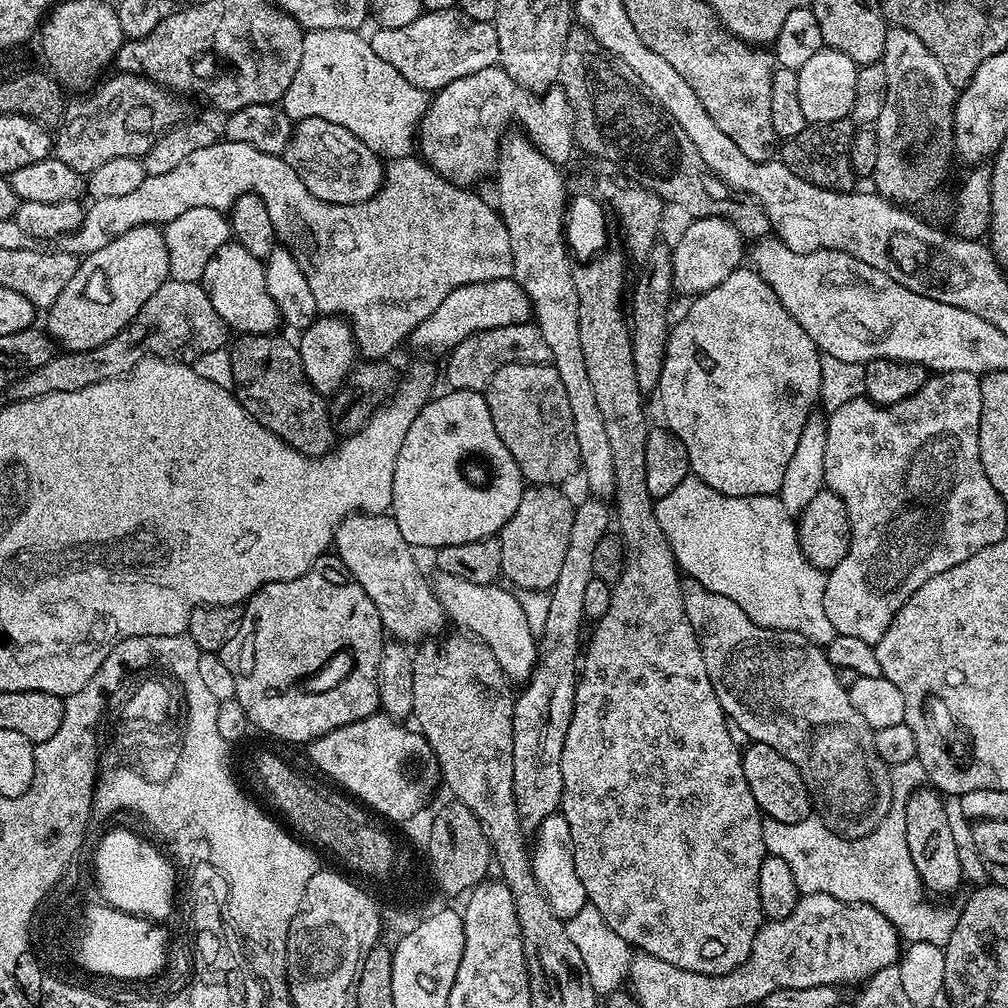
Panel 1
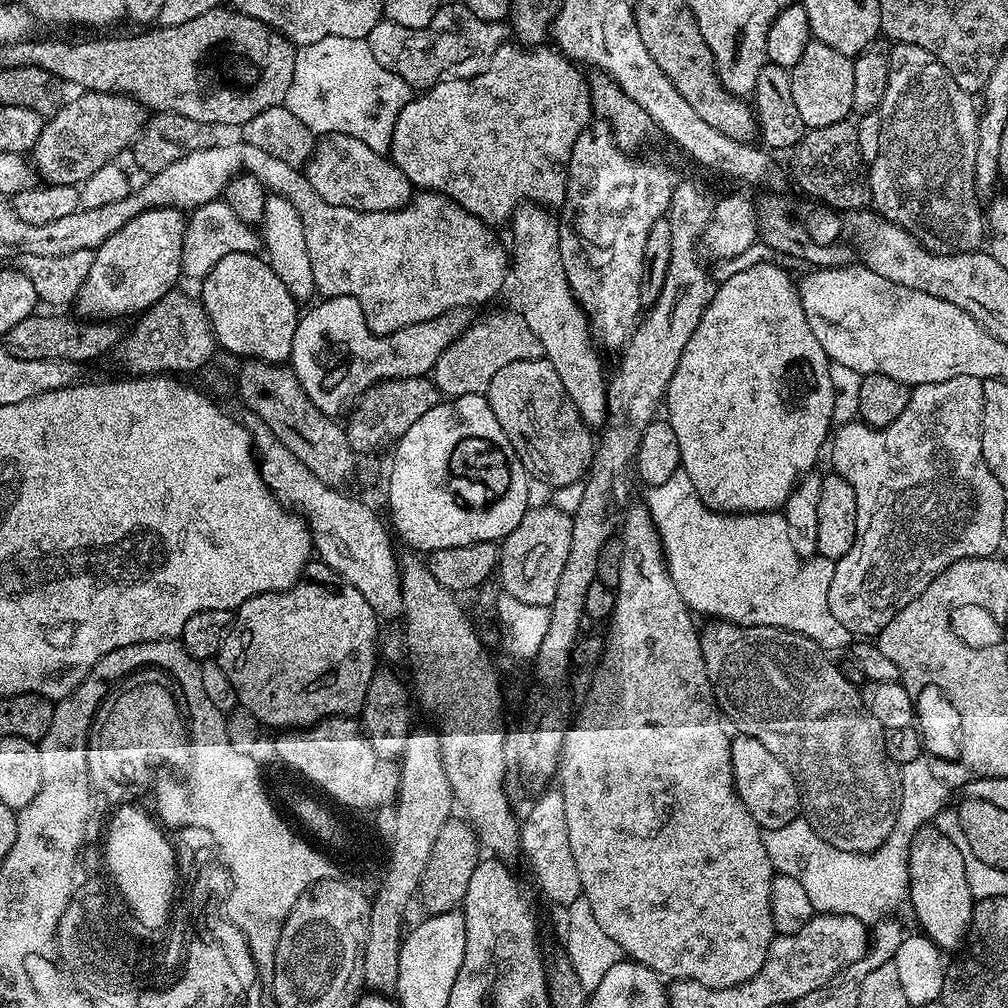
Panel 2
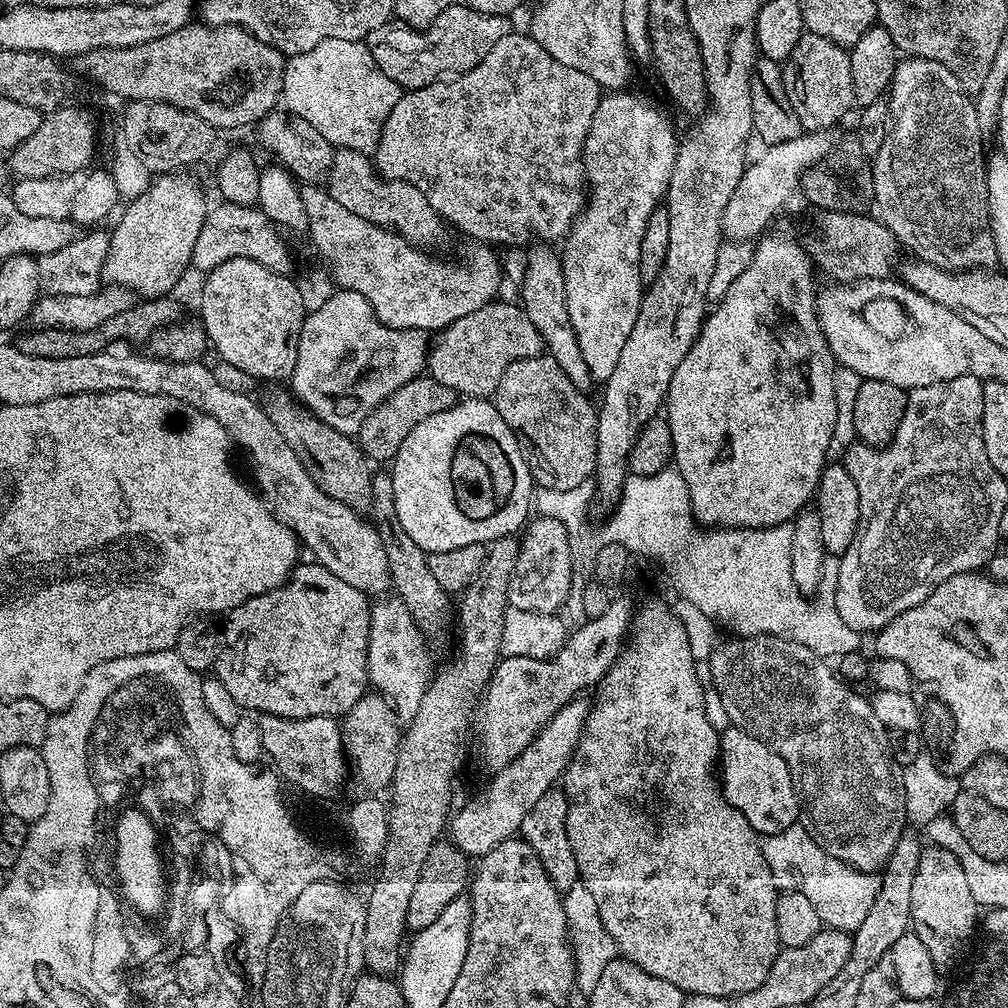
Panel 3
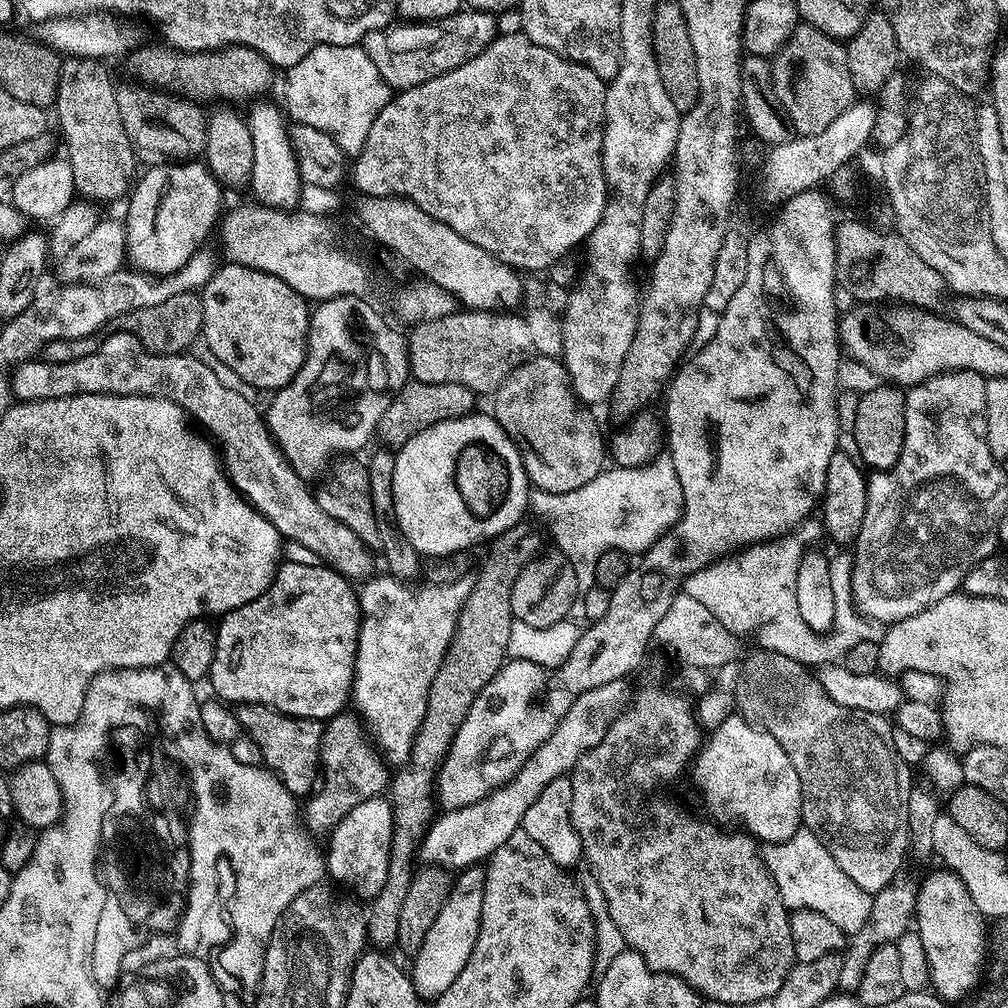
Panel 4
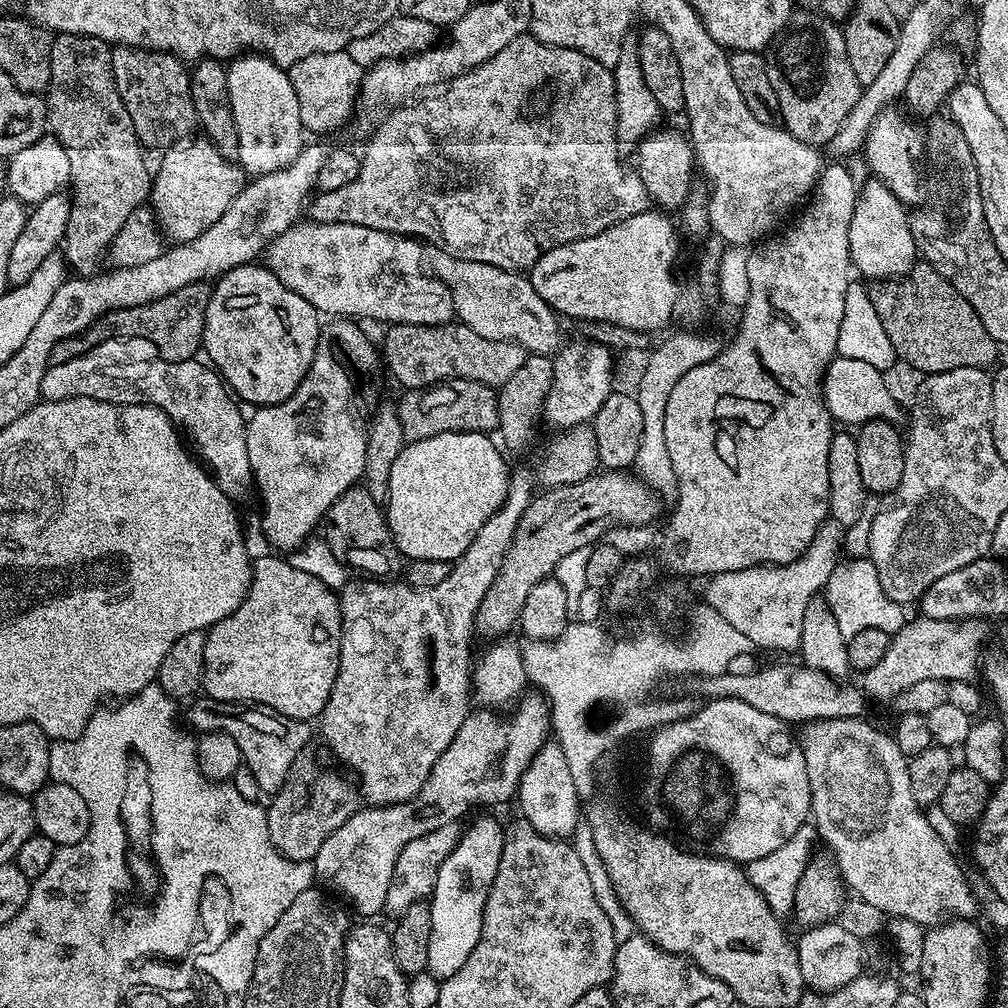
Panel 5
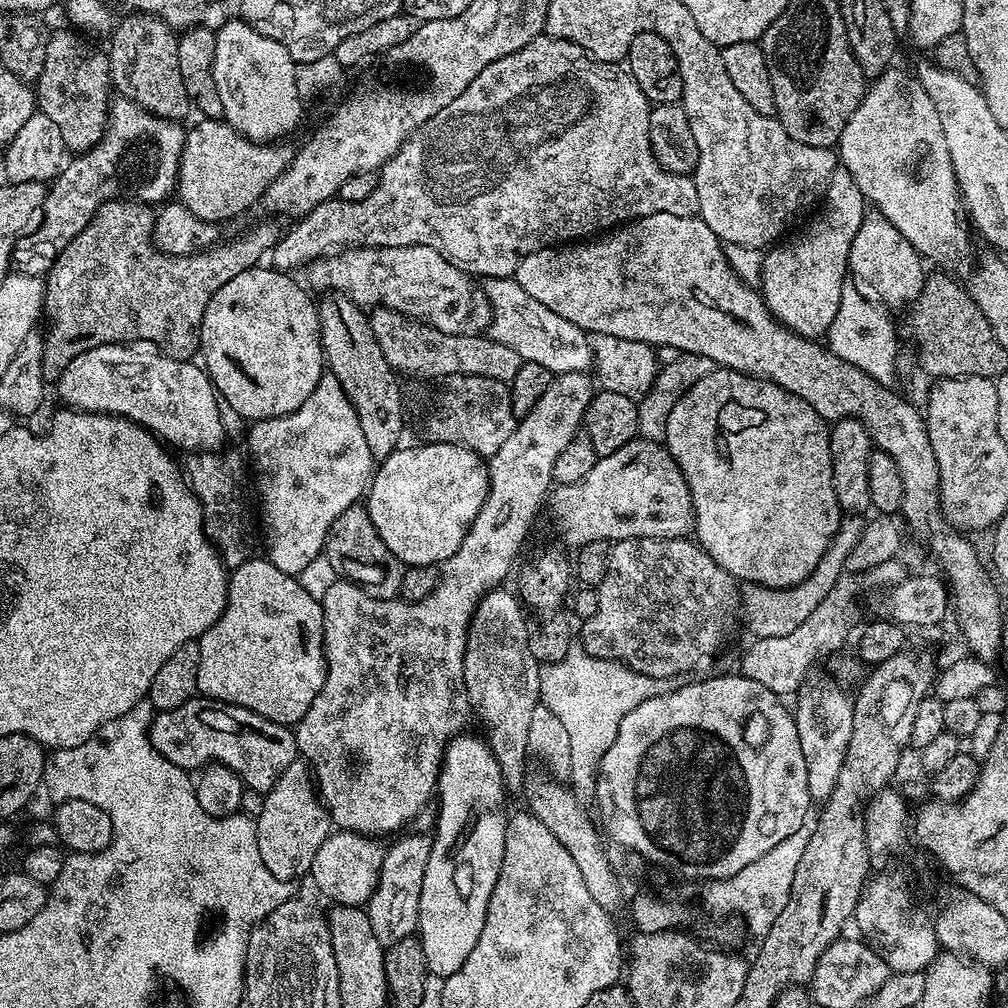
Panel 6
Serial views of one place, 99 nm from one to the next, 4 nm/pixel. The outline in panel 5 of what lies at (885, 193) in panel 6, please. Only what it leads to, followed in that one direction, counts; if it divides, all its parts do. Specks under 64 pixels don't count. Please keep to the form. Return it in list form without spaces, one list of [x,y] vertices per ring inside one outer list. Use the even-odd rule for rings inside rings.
[[[892,110],[881,112],[877,120],[873,122],[869,136],[865,140],[862,156],[868,159],[868,168],[870,170],[868,172],[871,173],[873,177],[885,183],[886,186],[889,187],[889,190],[900,199],[903,205],[916,206],[921,203],[922,197],[920,197],[920,195],[922,195],[923,192],[925,195],[926,192],[925,185],[922,183],[922,176],[920,180],[920,168],[922,172],[922,161],[926,156],[926,136],[921,129],[919,132],[906,117],[899,116],[898,113],[892,112]]]

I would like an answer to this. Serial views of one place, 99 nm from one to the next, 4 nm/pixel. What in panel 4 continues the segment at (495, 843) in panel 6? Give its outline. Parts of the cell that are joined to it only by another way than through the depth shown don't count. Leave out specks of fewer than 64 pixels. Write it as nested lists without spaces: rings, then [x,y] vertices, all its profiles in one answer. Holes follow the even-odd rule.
[[[469,866],[457,876],[460,877],[451,881],[448,897],[442,910],[438,910],[438,918],[434,918],[434,926],[430,926],[430,934],[426,934],[426,942],[422,942],[422,950],[418,950],[418,954],[411,961],[412,985],[416,987],[417,997],[420,998],[441,996],[450,987],[450,982],[454,982],[454,978],[462,974],[462,966],[466,966],[466,958],[470,958],[470,950],[474,950],[474,942],[478,942],[484,868]]]

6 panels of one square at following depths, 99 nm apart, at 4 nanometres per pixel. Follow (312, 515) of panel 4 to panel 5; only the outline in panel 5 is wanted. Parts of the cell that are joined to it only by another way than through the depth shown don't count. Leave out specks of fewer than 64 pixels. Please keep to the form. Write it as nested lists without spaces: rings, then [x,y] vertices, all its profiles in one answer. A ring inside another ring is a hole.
[[[122,338],[108,340],[78,358],[70,358],[70,362],[49,364],[46,374],[42,374],[41,397],[54,402],[66,398],[94,398],[111,404],[153,404],[183,429],[186,436],[188,431],[187,439],[196,443],[199,459],[210,469],[221,490],[233,501],[240,502],[254,488],[250,458],[246,454],[248,426],[245,413],[240,413],[241,405],[223,379],[207,363],[199,364],[196,358],[132,360],[128,358],[126,344]]]

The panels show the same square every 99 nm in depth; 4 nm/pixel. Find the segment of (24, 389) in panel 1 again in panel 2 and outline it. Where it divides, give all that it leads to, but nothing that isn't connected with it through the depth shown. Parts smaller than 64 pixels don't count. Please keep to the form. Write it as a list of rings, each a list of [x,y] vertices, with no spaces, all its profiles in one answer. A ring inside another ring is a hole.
[[[181,290],[167,292],[157,304],[152,304],[135,321],[132,329],[127,329],[126,335],[114,349],[114,357],[125,368],[127,375],[132,378],[141,376],[155,376],[157,374],[184,374],[180,372],[196,372],[209,363],[212,351],[217,351],[216,335],[212,332],[212,324],[208,321],[208,315],[204,305],[195,295],[187,296]]]

